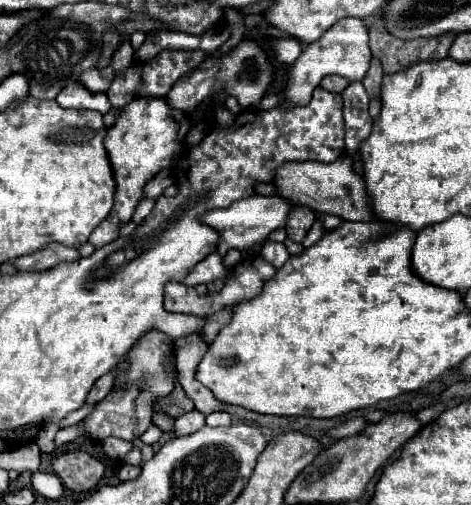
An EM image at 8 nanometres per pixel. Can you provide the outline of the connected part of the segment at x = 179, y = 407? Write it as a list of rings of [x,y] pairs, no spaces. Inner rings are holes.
[[[176,382],[176,388],[174,388],[174,392],[170,396],[158,400],[158,406],[172,418],[178,418],[178,416],[194,410],[194,402],[184,394],[184,390],[180,388],[178,382]]]

